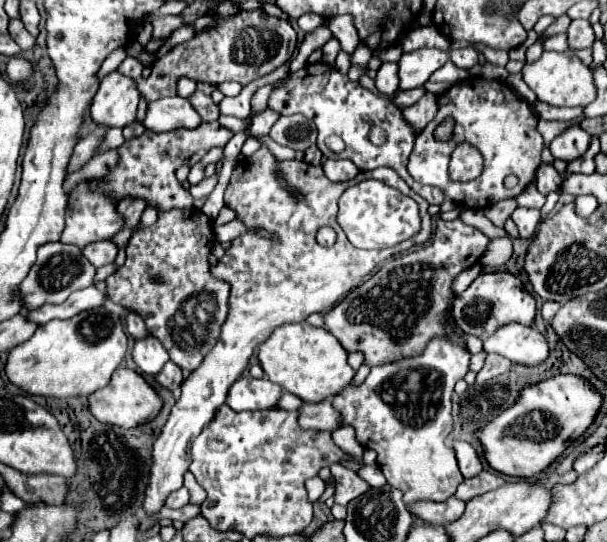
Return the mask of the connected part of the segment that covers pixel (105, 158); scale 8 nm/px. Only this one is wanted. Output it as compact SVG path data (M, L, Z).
M107 151L107 153L103 153L103 155L97 155L97 157L93 157L81 171L77 171L77 173L73 173L73 175L69 175L67 179L65 179L65 183L63 183L63 189L65 189L65 193L69 193L79 181L87 181L87 179L91 179L91 177L103 177L111 167L115 167L117 165L117 151Z

